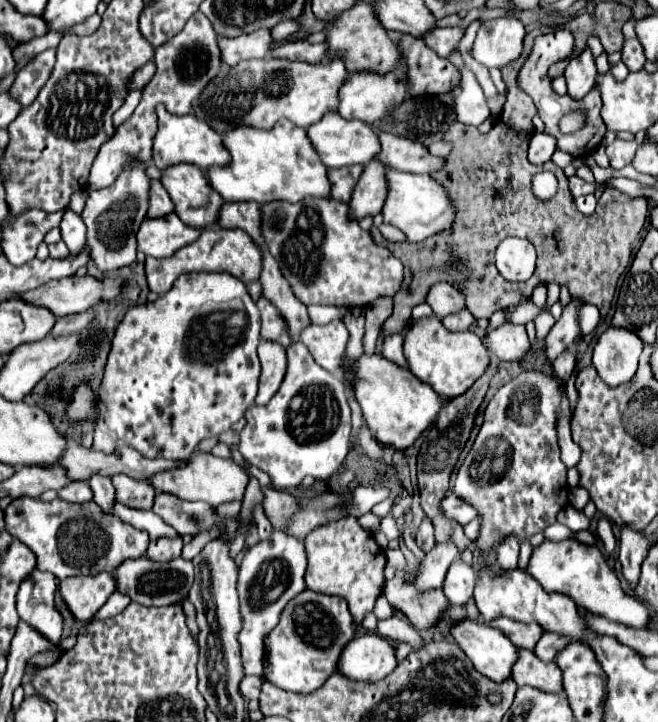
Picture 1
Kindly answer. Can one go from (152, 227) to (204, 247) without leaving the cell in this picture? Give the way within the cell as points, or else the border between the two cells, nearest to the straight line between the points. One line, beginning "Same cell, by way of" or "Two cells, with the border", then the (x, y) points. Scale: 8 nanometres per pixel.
Two cells, with the border (147, 257), (163, 259), (175, 255), (175, 252), (178, 252), (181, 248), (198, 240), (201, 231)

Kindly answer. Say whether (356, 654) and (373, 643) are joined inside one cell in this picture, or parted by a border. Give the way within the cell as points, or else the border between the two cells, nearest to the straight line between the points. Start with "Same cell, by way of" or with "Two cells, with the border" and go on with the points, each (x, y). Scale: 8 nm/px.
Same cell, by way of (364, 648)

